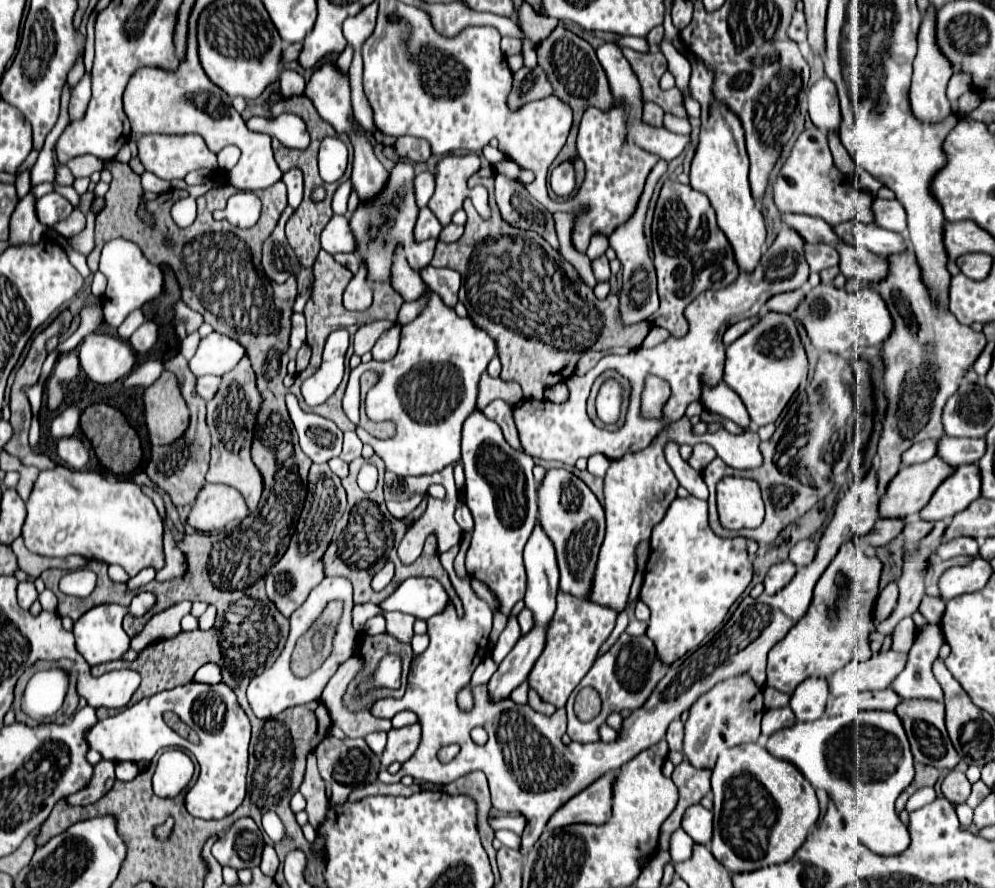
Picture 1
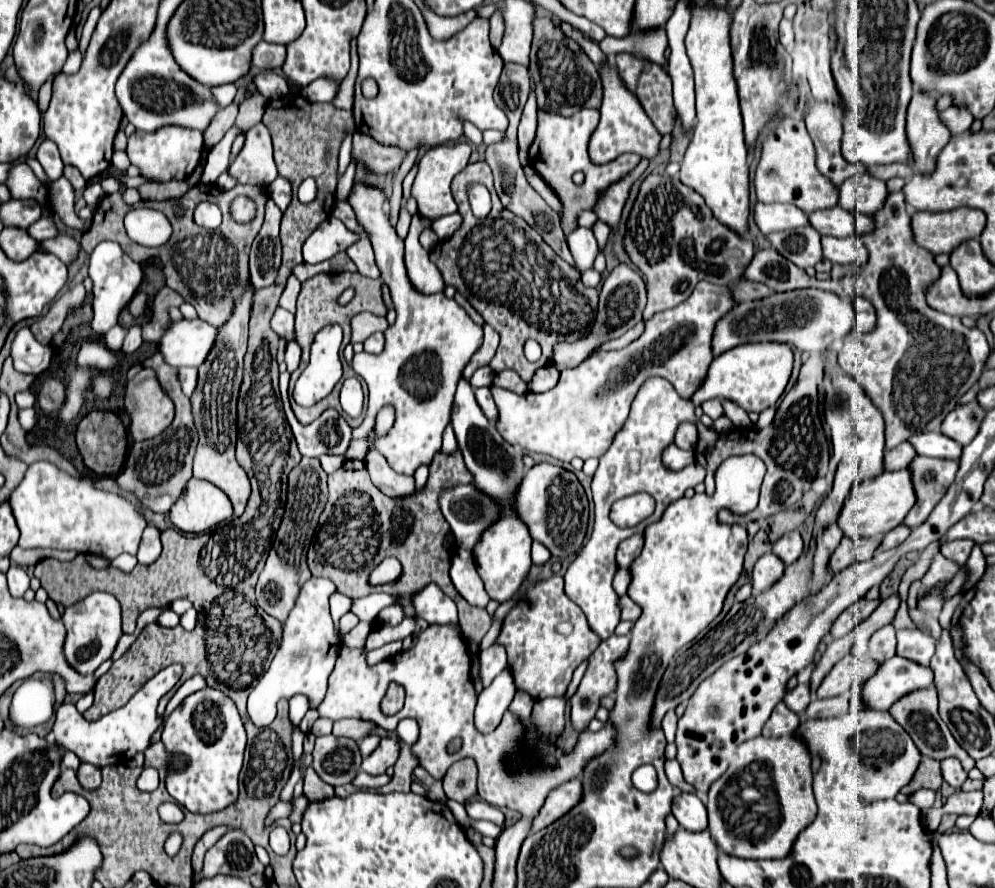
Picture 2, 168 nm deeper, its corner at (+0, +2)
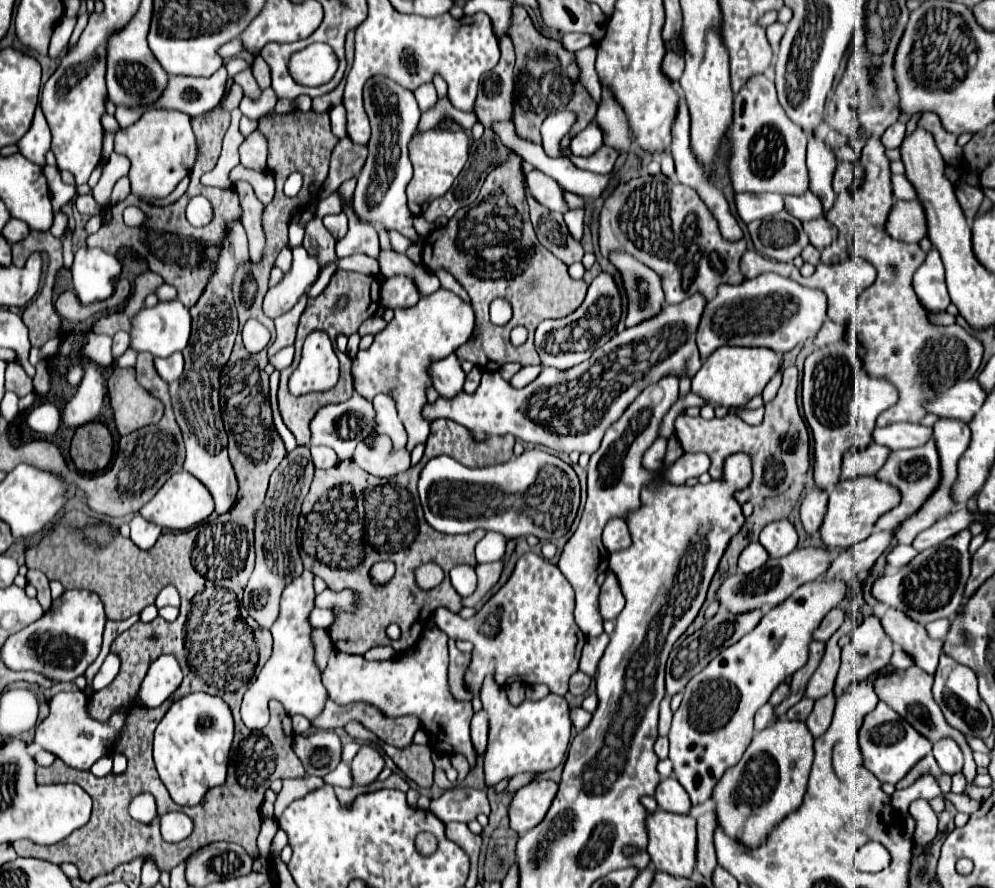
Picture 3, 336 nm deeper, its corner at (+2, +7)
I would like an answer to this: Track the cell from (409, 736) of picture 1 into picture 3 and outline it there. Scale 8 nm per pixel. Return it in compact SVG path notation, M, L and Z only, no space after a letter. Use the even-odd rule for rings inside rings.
M362 745L358 755L352 761L352 775L356 785L372 783L378 773L384 769L384 757L374 745Z

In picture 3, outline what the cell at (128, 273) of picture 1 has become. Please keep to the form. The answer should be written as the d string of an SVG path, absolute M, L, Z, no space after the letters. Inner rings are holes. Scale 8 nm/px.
M80 247L72 265L72 279L76 295L82 303L94 303L108 299L116 281L122 273L122 263L118 257L106 253L100 247Z

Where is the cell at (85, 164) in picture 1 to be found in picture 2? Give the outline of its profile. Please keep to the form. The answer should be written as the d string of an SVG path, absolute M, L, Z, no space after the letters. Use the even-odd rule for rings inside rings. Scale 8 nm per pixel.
M66 166L64 168L64 176L70 180L70 184L72 184L74 190L82 190L86 186L86 180L82 178L82 174L78 170L74 170L72 166Z

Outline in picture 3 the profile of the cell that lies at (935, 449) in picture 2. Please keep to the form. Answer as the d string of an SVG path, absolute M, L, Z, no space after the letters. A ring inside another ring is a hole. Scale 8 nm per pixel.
M894 423L884 429L874 431L874 443L886 445L892 451L922 447L932 439L932 427L924 427L920 423Z

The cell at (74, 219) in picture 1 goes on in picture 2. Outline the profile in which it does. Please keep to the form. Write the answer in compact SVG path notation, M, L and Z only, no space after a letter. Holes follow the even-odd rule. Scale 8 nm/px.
M40 218L40 220L36 220L34 224L30 224L28 228L26 228L26 232L34 238L34 240L38 240L38 242L42 242L42 240L48 240L48 238L54 238L56 236L56 226L54 226L54 218Z

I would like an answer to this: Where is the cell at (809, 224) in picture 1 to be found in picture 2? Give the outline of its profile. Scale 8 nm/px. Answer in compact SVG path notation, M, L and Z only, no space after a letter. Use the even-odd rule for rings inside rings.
M754 204L754 222L762 234L792 230L808 224L808 216L794 204Z

